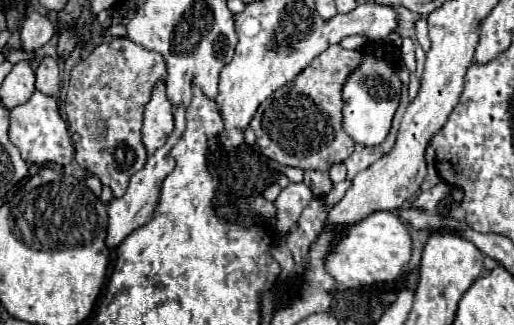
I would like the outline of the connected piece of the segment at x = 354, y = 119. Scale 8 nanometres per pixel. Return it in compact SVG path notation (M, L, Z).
M369 57L361 67L357 67L345 87L343 87L343 127L347 135L365 147L377 147L381 145L389 131L391 131L391 119L399 107L399 95L401 95L401 81L397 71L387 65L385 61Z

